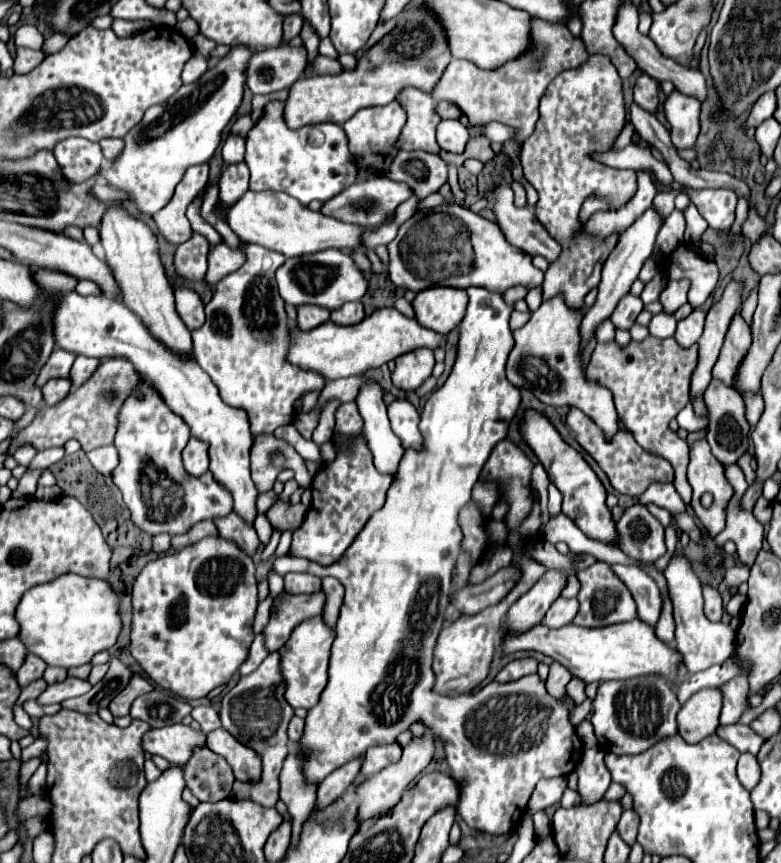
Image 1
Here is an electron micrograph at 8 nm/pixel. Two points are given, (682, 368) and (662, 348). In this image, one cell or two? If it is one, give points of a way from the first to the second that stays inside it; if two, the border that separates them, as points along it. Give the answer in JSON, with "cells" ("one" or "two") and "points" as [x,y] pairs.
{"cells":"one","points":[[674,356]]}

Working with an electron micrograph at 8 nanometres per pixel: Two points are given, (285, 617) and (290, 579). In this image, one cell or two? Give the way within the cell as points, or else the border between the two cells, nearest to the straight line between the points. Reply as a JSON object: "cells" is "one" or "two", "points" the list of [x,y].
{"cells":"two","points":[[284,592],[307,594],[317,592],[318,590],[322,590]]}

